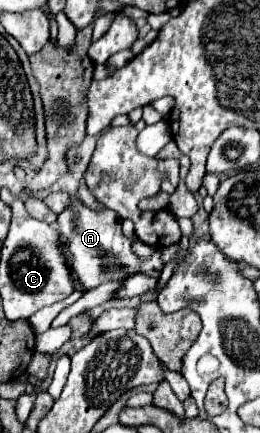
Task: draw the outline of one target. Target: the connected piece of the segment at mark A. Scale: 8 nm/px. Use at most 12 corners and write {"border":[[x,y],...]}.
{"border":[[78,198],[58,216],[86,290],[144,272],[160,278],[160,254],[140,262],[112,210]]}

